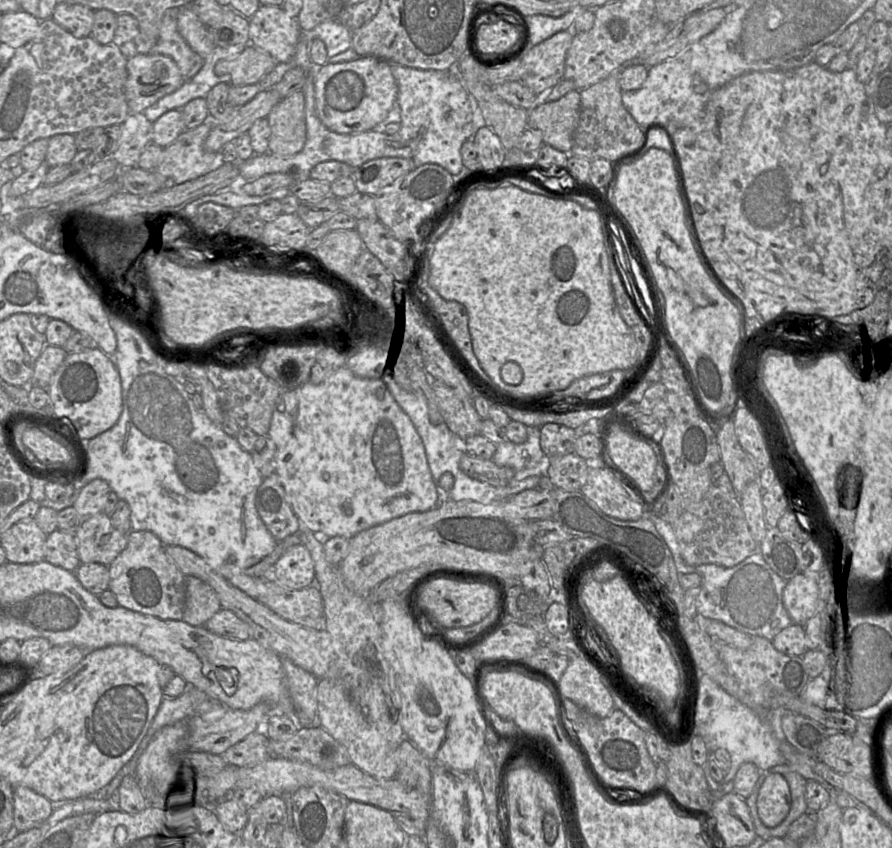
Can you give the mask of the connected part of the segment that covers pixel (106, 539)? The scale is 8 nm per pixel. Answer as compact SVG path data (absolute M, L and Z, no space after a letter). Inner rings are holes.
M102 512L84 518L74 536L80 564L109 566L127 545L127 535L119 531L111 518Z

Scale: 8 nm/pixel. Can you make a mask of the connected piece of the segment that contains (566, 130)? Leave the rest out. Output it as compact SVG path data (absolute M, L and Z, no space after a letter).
M580 90L528 110L528 128L541 132L544 144L569 153L580 116Z

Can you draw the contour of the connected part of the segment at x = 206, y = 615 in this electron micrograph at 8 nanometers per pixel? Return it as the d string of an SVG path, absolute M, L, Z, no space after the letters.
M186 576L186 599L182 621L203 626L220 609L219 598L213 588L200 578Z

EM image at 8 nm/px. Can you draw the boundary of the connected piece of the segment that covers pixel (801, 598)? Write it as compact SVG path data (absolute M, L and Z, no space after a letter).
M801 573L786 582L782 602L792 623L804 627L810 618L822 612L826 601L820 599L813 577Z

